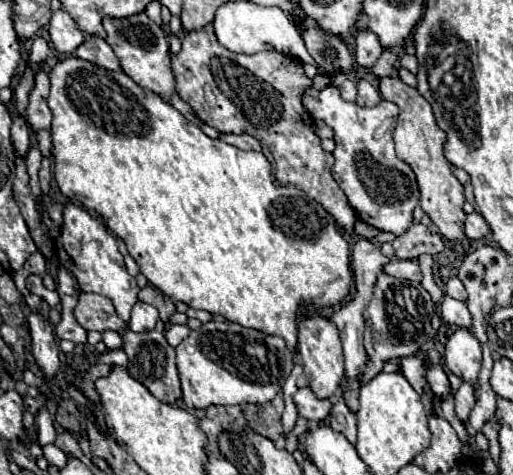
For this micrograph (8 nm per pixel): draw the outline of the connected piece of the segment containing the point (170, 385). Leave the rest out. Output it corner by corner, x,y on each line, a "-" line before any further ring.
127,331
123,335
123,351
129,357
127,363
127,371
129,375
143,383
159,401
173,405
175,399
181,397
181,387
179,387
179,375
177,375
177,367
175,367
175,349
167,343
165,335
159,331
147,331
147,333
133,333

